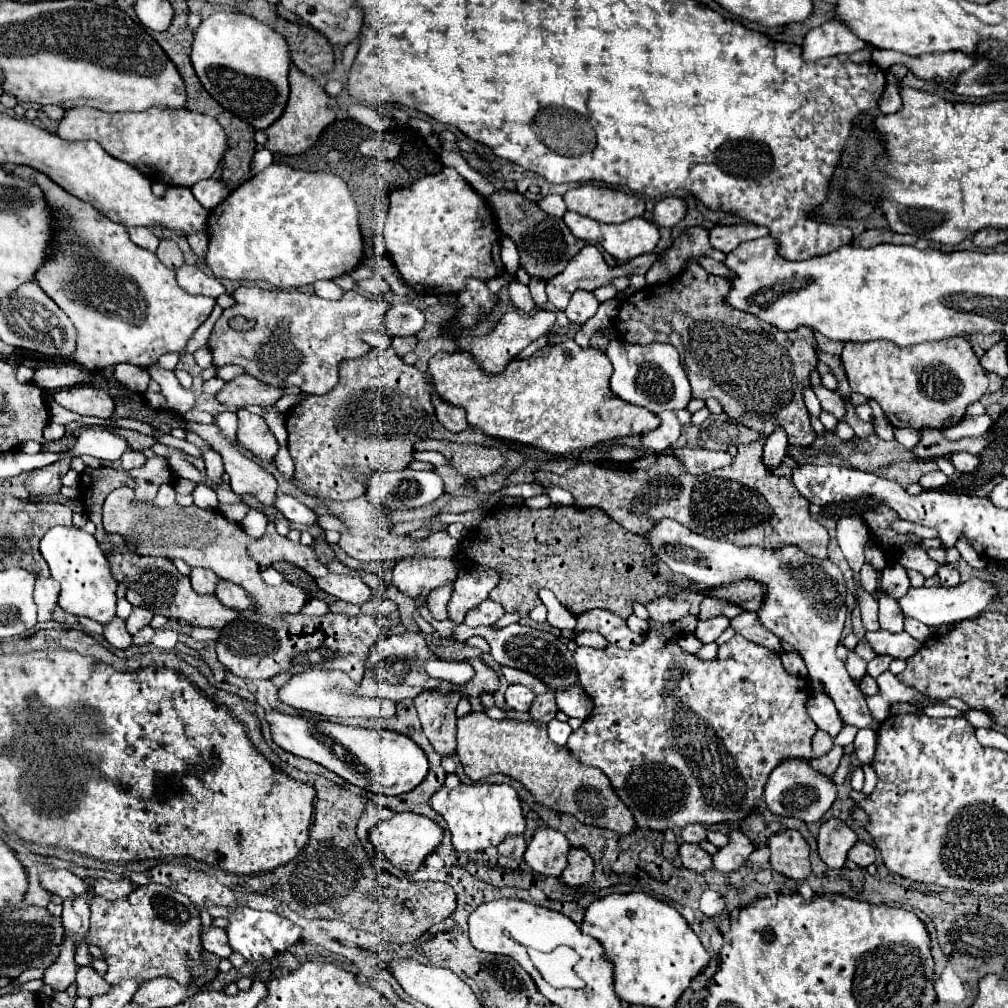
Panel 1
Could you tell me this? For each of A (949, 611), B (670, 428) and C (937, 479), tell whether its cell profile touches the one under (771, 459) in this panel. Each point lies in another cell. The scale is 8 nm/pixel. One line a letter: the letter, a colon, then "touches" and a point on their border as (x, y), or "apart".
A: apart
B: apart
C: apart

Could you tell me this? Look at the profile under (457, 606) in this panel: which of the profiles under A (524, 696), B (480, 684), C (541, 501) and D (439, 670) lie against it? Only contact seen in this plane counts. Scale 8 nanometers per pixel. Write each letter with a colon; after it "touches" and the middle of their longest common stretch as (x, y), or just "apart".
A: apart
B: apart
C: apart
D: apart

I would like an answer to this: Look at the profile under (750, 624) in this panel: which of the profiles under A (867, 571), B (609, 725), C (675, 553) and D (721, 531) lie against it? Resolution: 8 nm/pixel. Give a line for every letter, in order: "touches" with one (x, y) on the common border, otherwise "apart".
A: apart
B: touches (755, 643)
C: touches (767, 628)
D: apart

